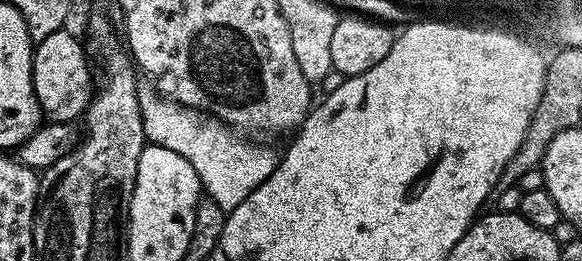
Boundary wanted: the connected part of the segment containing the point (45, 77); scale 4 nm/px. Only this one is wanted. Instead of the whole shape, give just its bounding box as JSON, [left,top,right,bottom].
[32,28,94,123]

